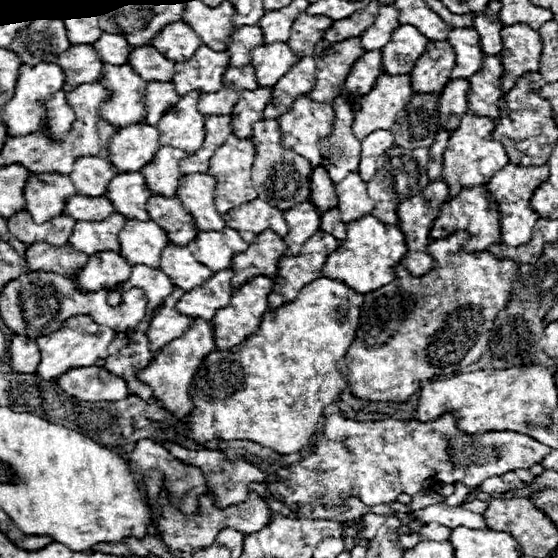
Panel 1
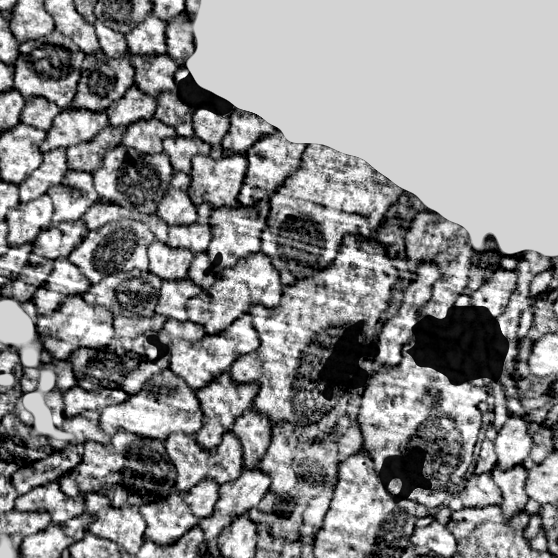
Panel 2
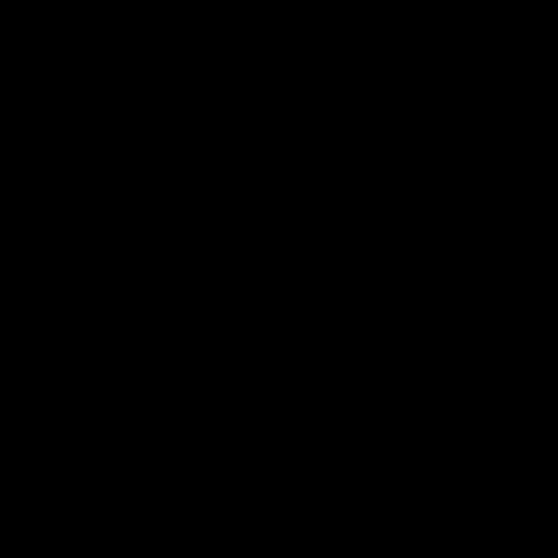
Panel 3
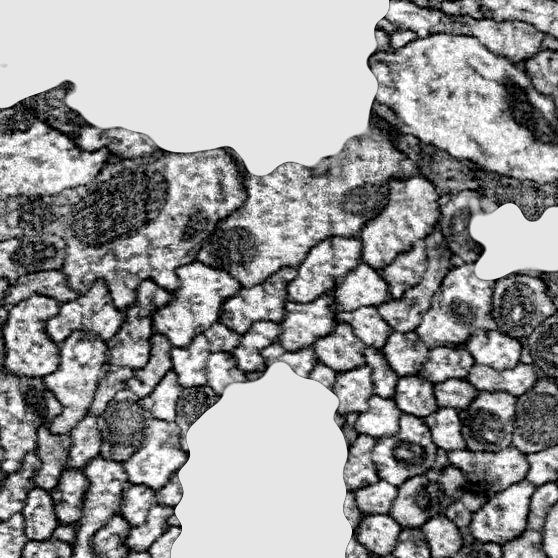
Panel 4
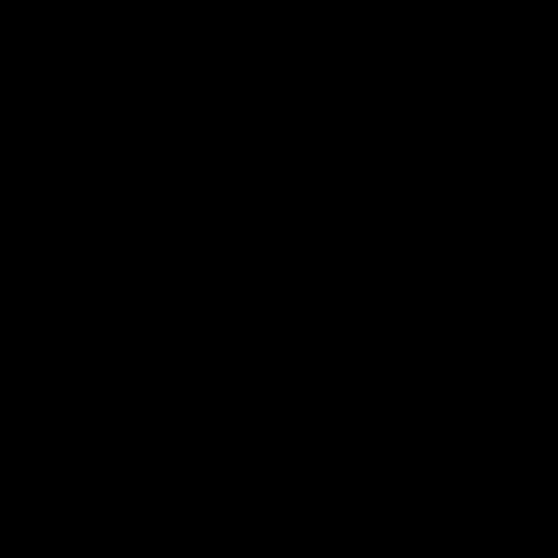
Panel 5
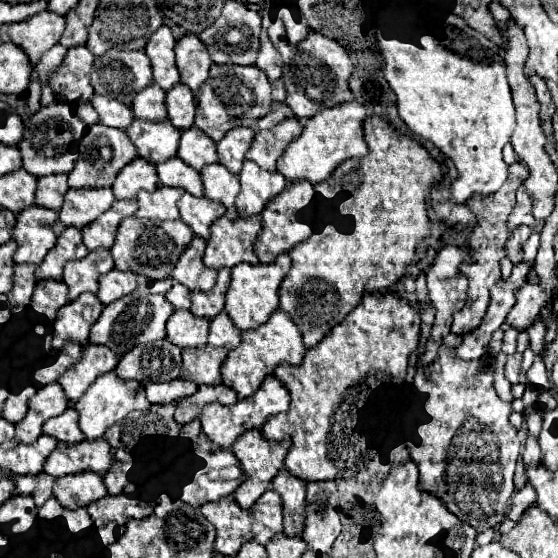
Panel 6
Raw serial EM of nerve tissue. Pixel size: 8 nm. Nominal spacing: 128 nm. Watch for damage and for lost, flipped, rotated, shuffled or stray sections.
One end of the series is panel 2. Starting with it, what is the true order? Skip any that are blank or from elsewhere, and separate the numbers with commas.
2, 6, 4, 1

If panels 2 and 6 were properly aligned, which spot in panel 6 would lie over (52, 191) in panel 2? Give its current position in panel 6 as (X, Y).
(68, 261)

